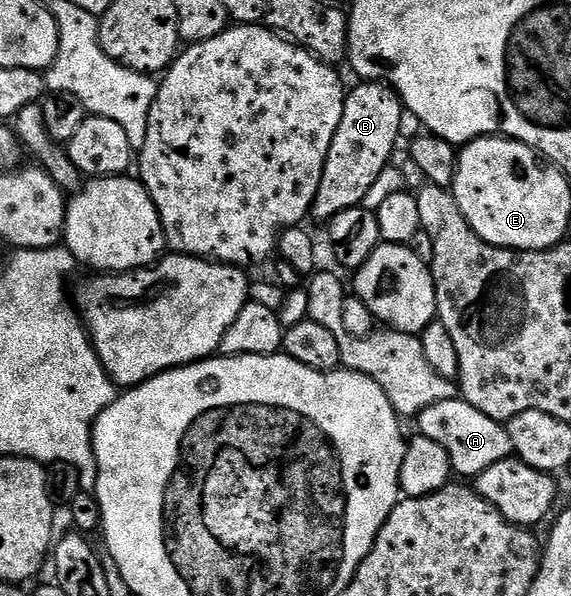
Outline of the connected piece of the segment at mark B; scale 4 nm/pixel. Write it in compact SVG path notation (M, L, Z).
M361 81L356 85L354 91L352 88L346 94L343 121L339 121L339 129L335 129L327 165L323 165L323 181L319 181L319 193L315 193L311 212L314 220L328 221L343 213L343 209L362 206L367 193L371 193L371 185L379 181L379 173L390 166L399 147L401 99L385 83Z

